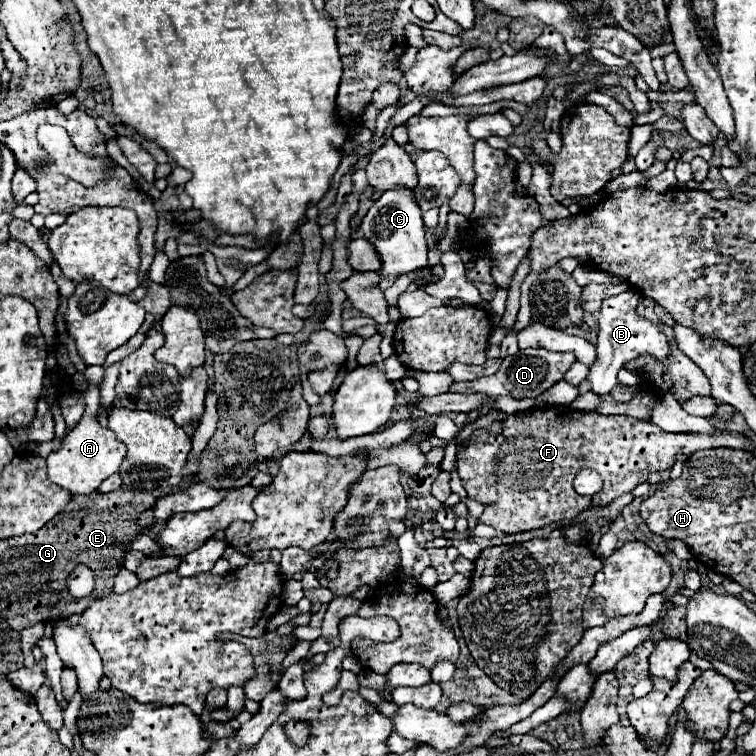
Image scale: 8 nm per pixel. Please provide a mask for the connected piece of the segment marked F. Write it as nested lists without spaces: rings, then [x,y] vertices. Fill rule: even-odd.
[[[553,405],[547,409],[529,409],[523,413],[509,415],[503,421],[503,433],[487,435],[485,429],[477,429],[469,441],[467,449],[459,453],[459,477],[469,499],[489,505],[485,507],[479,523],[491,525],[503,533],[539,529],[549,523],[569,523],[583,509],[593,505],[609,505],[623,493],[633,491],[639,483],[647,481],[653,471],[671,469],[677,455],[691,457],[699,449],[729,447],[753,451],[753,441],[741,433],[717,431],[717,433],[665,433],[651,421],[639,421],[625,415],[601,415],[577,411],[569,405]],[[581,469],[595,469],[603,477],[603,489],[595,495],[579,495],[573,489],[573,479]]]

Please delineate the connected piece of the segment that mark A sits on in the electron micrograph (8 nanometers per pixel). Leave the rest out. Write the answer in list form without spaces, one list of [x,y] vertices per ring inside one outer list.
[[[89,385],[89,389],[85,391],[85,403],[87,407],[85,407],[81,421],[71,431],[67,431],[61,447],[47,455],[49,481],[67,489],[73,495],[93,493],[101,485],[103,479],[119,471],[119,465],[127,451],[125,445],[113,437],[113,431],[101,427],[97,421],[97,409],[99,409],[99,387],[97,385]]]

